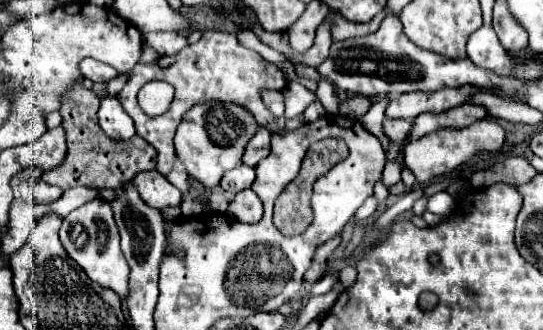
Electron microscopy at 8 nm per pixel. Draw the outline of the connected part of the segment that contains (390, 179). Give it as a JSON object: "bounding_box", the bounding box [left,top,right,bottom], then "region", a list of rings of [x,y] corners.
{"bounding_box":[383,163,401,187],"region":[[[387,163],[385,165],[385,171],[383,171],[383,185],[385,187],[391,187],[391,185],[395,185],[395,183],[399,183],[401,181],[401,169],[399,169],[399,163]]]}

